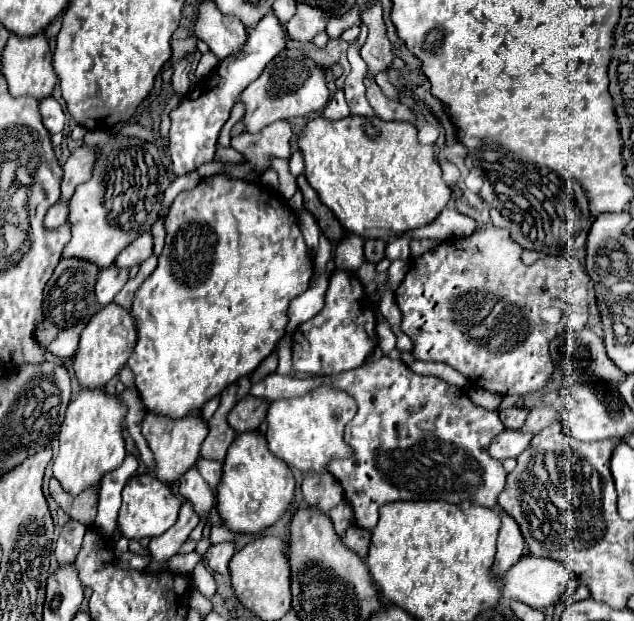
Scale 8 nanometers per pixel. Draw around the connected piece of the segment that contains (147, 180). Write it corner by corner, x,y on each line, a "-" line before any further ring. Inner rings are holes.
89,130
83,138
83,144
89,148
97,148
97,162
93,166
93,176
85,184
77,186
75,194
69,200
69,222
71,222
71,240
63,250
63,258
81,258
85,262
97,264
99,270
111,266
117,258
117,254
131,244
135,238
139,238
143,232
149,232
151,226
157,220
157,214
161,210
163,192
169,186
167,170
159,168
159,150
155,144
139,140
139,138
123,138
119,134
109,132
95,132

